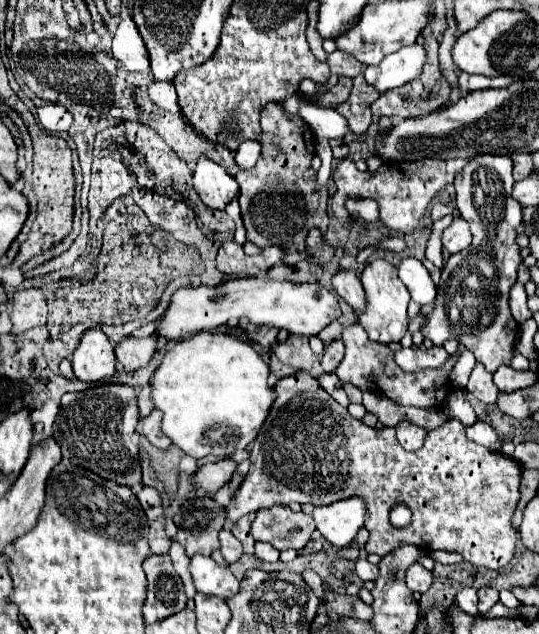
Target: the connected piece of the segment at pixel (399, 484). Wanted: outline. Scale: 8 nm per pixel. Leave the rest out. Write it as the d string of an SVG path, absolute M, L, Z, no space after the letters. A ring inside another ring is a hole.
M306 371L280 379L274 385L274 391L276 399L270 413L258 437L250 445L250 471L234 493L234 499L224 507L226 529L236 519L264 507L290 505L292 501L330 505L334 501L358 495L364 497L368 507L368 553L384 557L400 545L416 545L426 551L442 549L460 553L470 565L492 571L504 569L512 561L518 541L518 531L512 527L512 517L520 501L522 479L522 467L514 459L502 453L492 453L486 447L468 441L458 419L448 419L438 429L428 431L424 445L418 451L406 451L398 443L394 429L386 427L378 431L368 427L362 419L354 419L348 409L338 405ZM396 503L408 505L414 515L412 523L404 529L396 529L388 521L388 513Z

